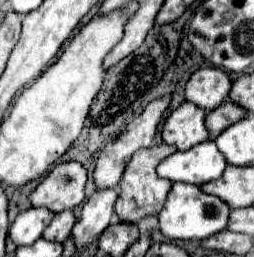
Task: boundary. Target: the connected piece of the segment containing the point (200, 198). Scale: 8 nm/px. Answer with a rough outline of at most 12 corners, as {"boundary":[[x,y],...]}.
{"boundary":[[172,184],[158,214],[170,240],[204,240],[230,208],[194,184]]}

